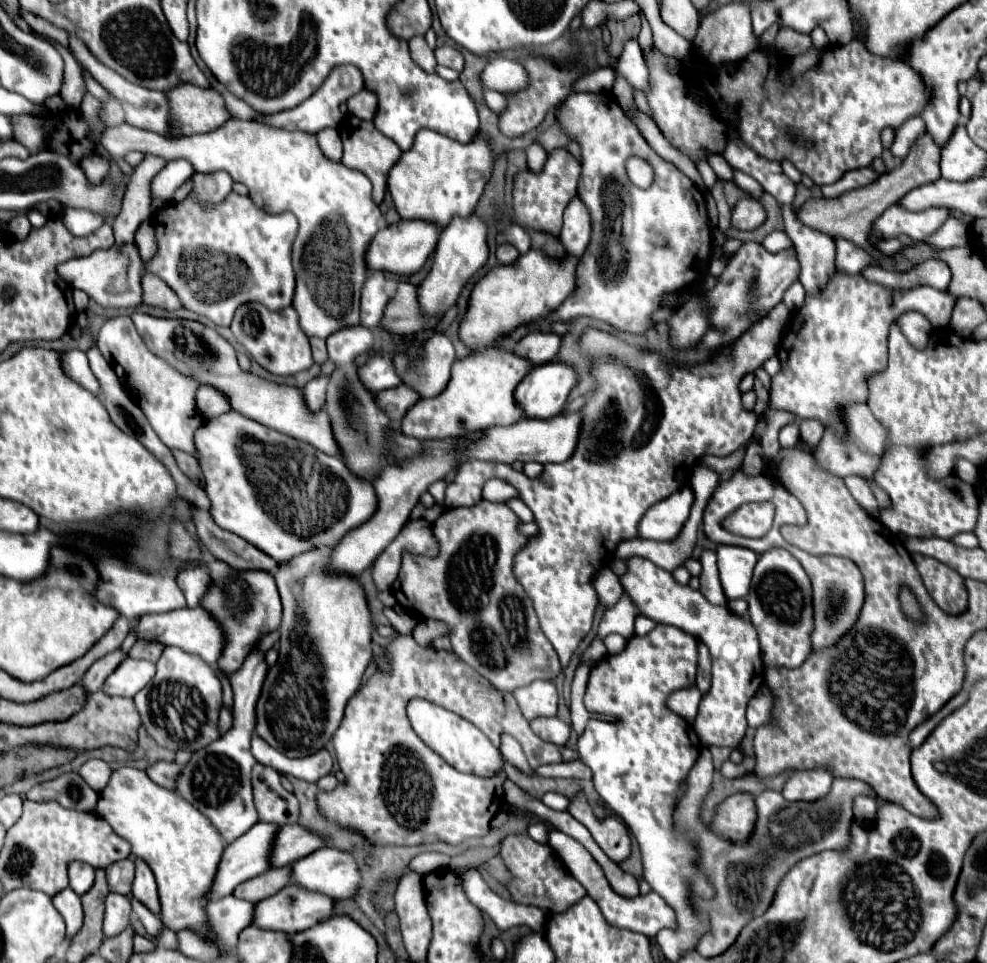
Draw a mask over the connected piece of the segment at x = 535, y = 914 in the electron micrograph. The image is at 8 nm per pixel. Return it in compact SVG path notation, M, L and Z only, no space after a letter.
M471 869L461 875L467 897L487 913L499 929L511 929L513 925L527 925L535 933L545 931L545 913L531 905L519 905L495 895L483 881L477 869Z

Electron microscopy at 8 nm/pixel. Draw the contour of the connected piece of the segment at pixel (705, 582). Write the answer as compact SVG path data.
M703 551L699 561L703 565L703 573L699 575L699 591L713 605L727 607L727 597L721 589L721 581L719 581L719 575L717 575L717 555L715 555L715 551Z

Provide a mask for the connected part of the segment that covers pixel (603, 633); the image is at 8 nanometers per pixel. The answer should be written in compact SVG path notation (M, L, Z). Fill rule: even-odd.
M623 593L621 599L613 607L607 609L607 613L599 625L599 637L605 639L611 633L619 633L623 637L629 637L637 615L641 615L641 613L635 609L631 597L627 593Z

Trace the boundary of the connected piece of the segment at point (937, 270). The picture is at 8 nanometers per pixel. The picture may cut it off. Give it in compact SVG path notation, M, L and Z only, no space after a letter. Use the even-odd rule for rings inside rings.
M925 259L913 271L901 275L895 271L887 271L883 267L869 267L863 271L869 281L877 281L889 289L913 289L921 285L929 285L945 291L951 281L951 271L941 259Z

